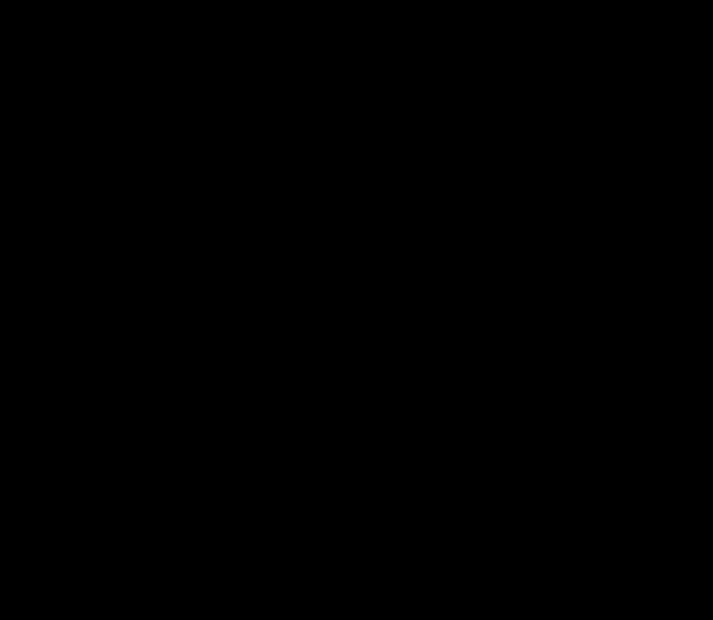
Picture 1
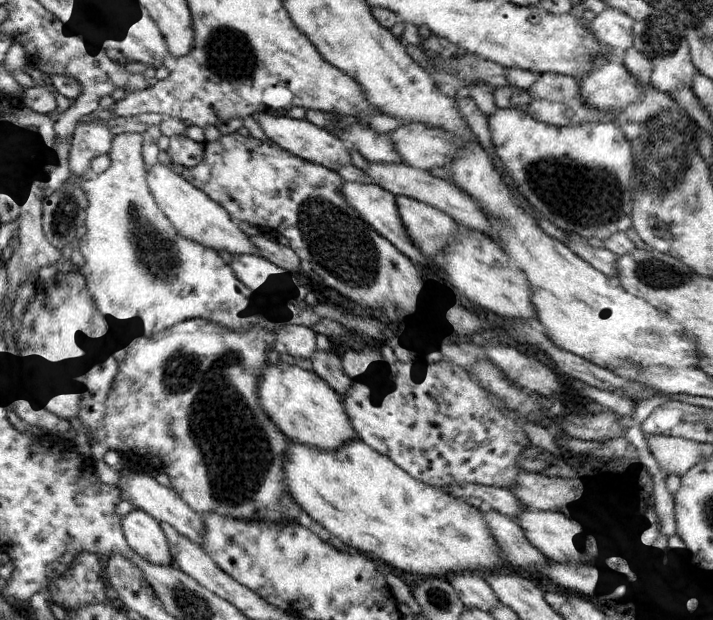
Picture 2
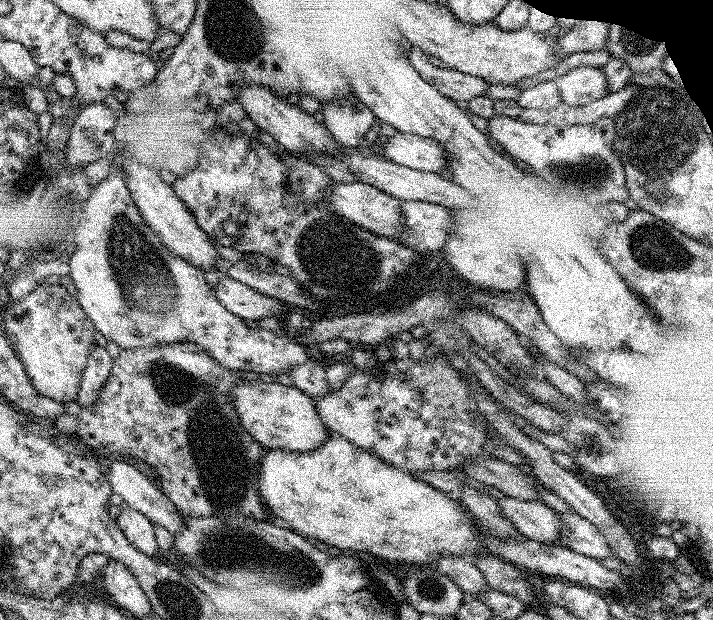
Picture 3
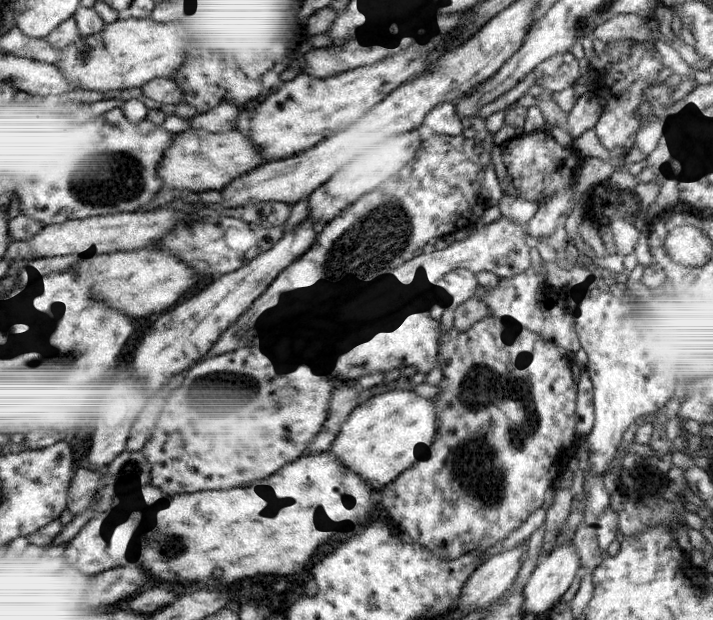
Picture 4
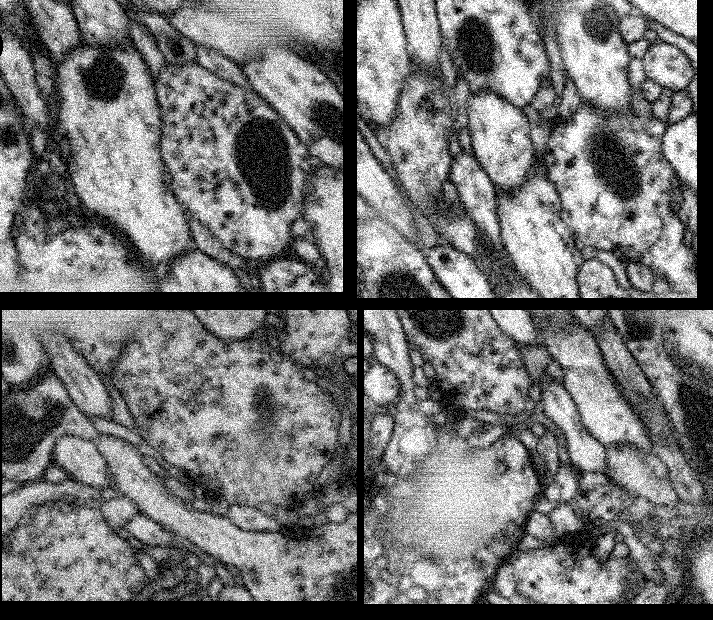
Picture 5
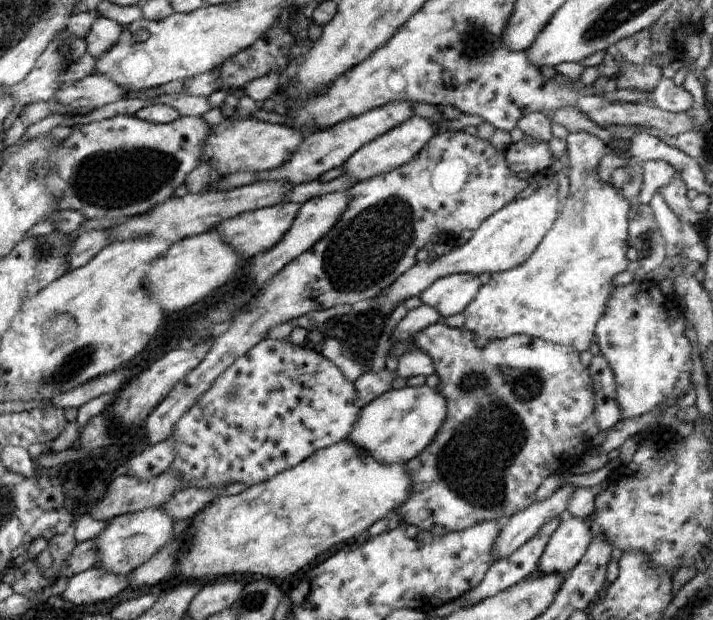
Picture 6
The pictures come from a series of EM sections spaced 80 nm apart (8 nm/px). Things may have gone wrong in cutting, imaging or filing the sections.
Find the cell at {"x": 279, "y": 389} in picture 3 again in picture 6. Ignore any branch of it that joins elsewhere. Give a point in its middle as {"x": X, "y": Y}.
{"x": 396, "y": 427}

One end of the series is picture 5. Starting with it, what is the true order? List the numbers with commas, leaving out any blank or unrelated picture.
5, 4, 6, 2, 3

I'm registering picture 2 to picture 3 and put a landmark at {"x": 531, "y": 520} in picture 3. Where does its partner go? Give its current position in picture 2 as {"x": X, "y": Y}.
{"x": 527, "y": 525}

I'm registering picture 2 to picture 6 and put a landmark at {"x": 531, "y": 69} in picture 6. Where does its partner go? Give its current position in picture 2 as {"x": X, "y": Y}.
{"x": 182, "y": 77}

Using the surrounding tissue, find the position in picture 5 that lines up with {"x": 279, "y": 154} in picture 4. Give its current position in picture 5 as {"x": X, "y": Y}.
{"x": 510, "y": 231}

